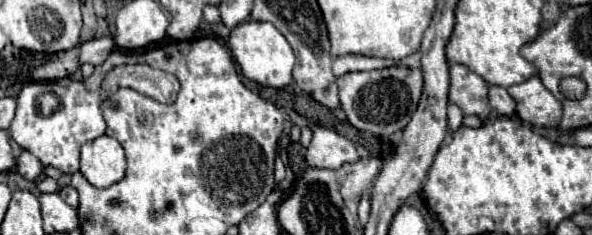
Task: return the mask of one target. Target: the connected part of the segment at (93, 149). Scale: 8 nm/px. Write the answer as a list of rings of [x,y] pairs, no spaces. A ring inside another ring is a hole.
[[[99,136],[81,148],[81,174],[97,188],[107,188],[125,176],[123,146],[111,136]]]

